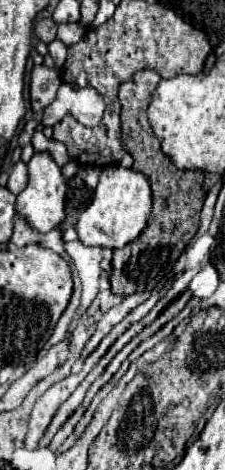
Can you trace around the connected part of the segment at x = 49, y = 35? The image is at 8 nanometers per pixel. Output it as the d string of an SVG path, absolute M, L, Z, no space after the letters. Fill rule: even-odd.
M43 18L35 24L35 34L45 42L53 42L55 40L55 34L57 34L57 24L51 20L51 18Z

